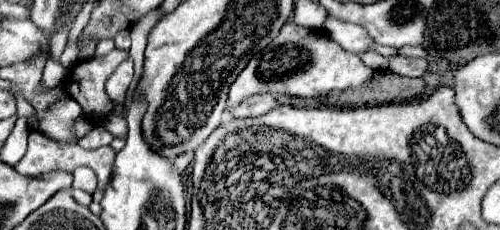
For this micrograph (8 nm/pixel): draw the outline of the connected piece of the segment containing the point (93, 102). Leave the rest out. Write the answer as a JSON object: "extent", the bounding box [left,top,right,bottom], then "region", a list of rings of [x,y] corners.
{"extent":[67,49,129,121],"region":[[[113,49],[109,55],[99,59],[89,59],[85,63],[85,75],[75,67],[67,77],[67,93],[81,105],[82,112],[91,119],[99,121],[105,105],[109,103],[105,93],[105,81],[113,71],[129,57],[127,51]]]}

